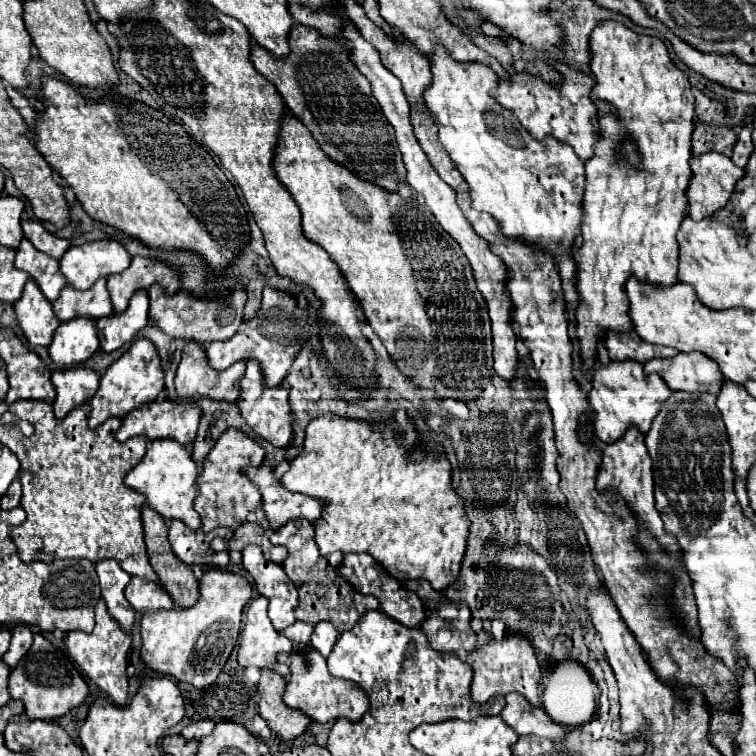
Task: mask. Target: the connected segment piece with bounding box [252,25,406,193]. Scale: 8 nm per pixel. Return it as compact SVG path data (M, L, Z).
M294 25L290 31L292 53L284 59L272 57L264 47L252 43L252 63L260 75L264 75L284 97L290 113L300 119L322 151L338 165L346 167L358 179L366 179L396 193L398 183L406 179L406 167L402 153L394 143L394 127L386 123L382 107L370 91L370 81L350 63L348 53L326 39L318 31Z

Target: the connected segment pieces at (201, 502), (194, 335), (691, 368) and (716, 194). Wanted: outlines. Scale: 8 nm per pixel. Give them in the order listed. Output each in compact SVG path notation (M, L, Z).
M226 429L208 457L204 459L202 473L198 475L198 495L194 499L194 507L200 513L202 521L202 531L208 533L216 527L226 527L226 529L236 529L242 525L248 517L248 513L256 511L260 503L260 493L258 489L244 477L240 471L246 467L260 467L264 459L264 449L248 435L244 435L238 429Z
M152 285L148 289L148 297L150 297L150 319L148 323L158 327L160 331L164 331L166 335L178 337L178 339L188 339L188 341L196 341L196 343L210 343L210 341L226 341L230 339L240 323L242 323L242 309L246 303L246 293L242 291L242 287L236 287L236 291L232 295L228 295L226 299L220 301L204 301L204 299L194 299L186 293L176 293L174 297L164 295L160 285Z
M678 353L672 359L652 359L644 363L644 369L650 373L658 373L670 389L684 389L684 391L720 391L720 381L724 379L718 371L718 365L706 355L692 353Z
M704 153L704 155L692 157L690 167L692 167L692 179L690 179L688 191L686 191L686 197L688 197L688 215L694 221L700 221L700 219L712 215L714 211L718 211L720 207L724 207L728 203L728 199L730 199L736 183L744 177L744 169L736 167L732 163L732 159L726 157L726 155L722 155L722 153Z

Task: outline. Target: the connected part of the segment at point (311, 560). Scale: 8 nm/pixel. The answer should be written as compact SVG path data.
M294 519L286 523L284 527L272 531L270 543L284 545L288 549L288 557L284 559L282 567L286 575L294 581L300 601L294 611L296 619L316 625L320 621L334 623L336 631L348 631L356 625L356 621L368 611L368 599L360 591L356 591L344 577L338 575L338 571L328 571L326 567L320 567L322 555L318 553L318 547L314 543L314 527L306 519Z

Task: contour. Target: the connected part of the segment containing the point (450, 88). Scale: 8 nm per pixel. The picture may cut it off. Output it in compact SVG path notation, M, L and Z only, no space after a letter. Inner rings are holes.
M440 47L434 53L432 75L432 85L424 91L424 103L438 125L442 145L470 187L474 209L494 215L506 237L520 239L532 251L550 257L574 257L578 251L578 235L584 215L582 199L586 189L584 163L574 155L574 149L556 139L532 139L518 119L488 93L498 85L498 77L490 67L482 63L458 63Z

